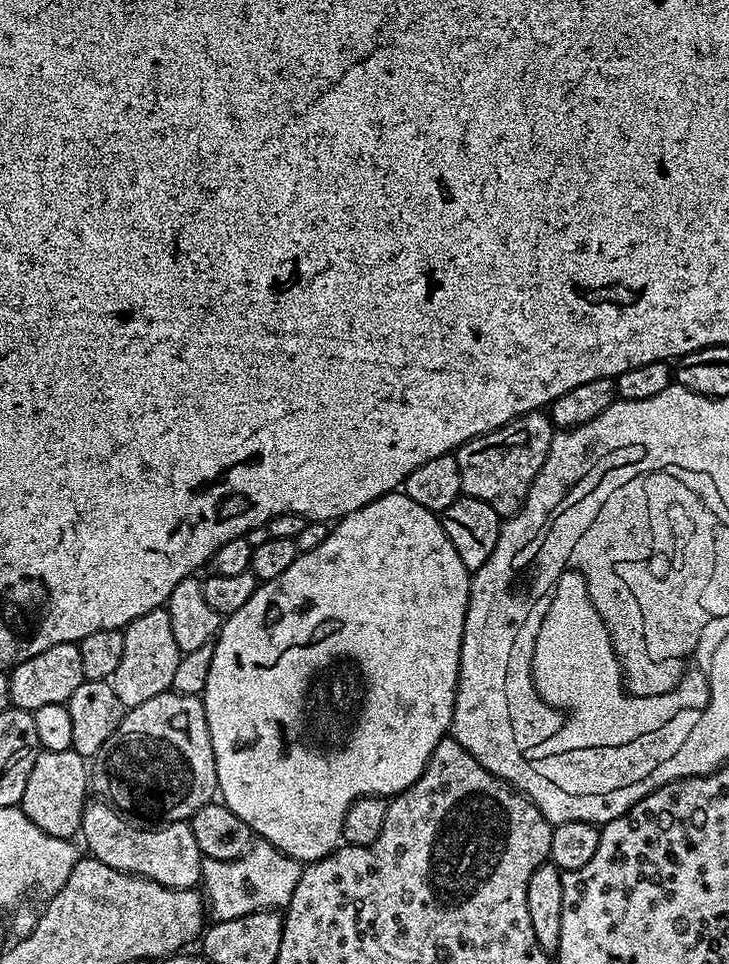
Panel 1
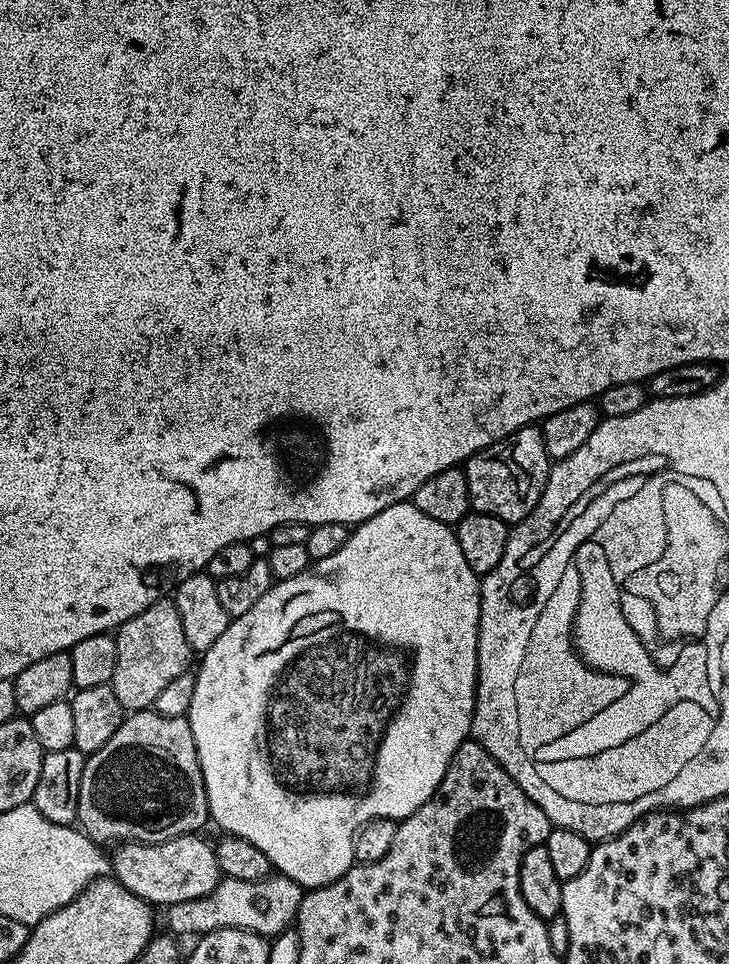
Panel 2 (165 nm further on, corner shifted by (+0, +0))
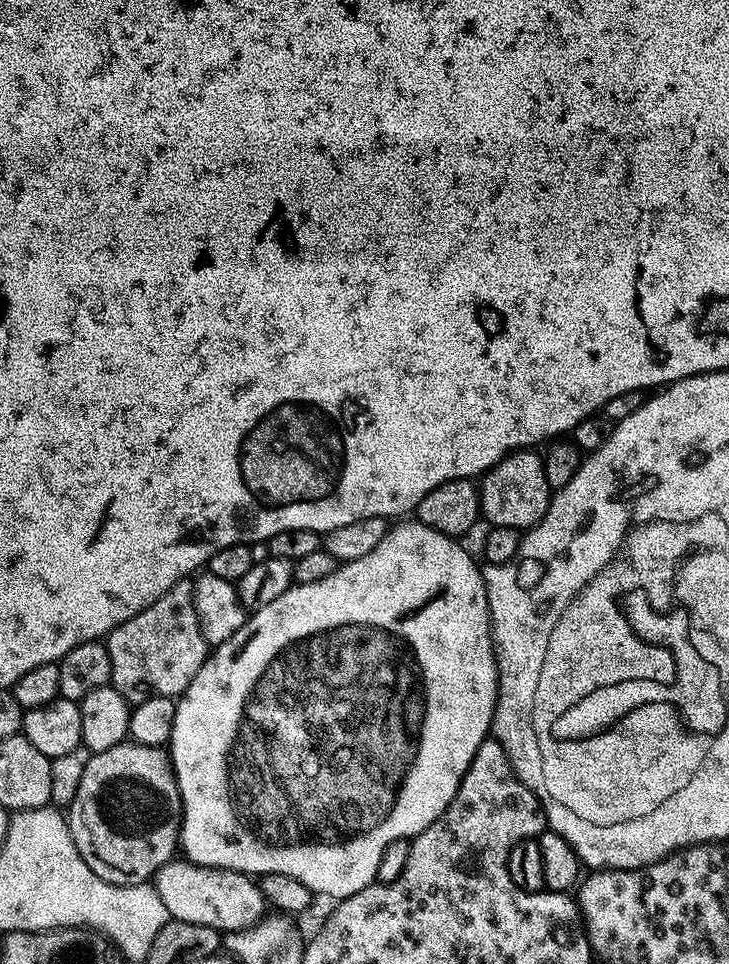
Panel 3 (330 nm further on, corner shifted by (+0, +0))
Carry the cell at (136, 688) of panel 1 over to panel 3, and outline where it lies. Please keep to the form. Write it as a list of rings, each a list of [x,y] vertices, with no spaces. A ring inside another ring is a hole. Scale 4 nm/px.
[[[191,579],[178,581],[158,598],[158,602],[146,606],[146,610],[134,614],[134,618],[108,633],[111,687],[118,689],[129,705],[141,704],[152,696],[179,697],[208,659],[210,645],[200,633],[198,614],[192,601],[192,585]]]

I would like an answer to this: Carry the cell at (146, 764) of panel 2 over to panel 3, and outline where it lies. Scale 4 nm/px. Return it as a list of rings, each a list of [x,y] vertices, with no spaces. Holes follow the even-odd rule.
[[[125,742],[118,746],[110,746],[110,750],[102,750],[89,755],[86,771],[82,773],[82,782],[78,782],[78,794],[74,794],[74,802],[66,810],[68,829],[76,843],[78,854],[102,878],[111,884],[146,884],[153,879],[157,869],[167,864],[177,855],[180,844],[180,826],[184,819],[184,804],[180,800],[180,788],[176,785],[176,771],[172,769],[172,757],[163,747],[148,746],[137,742]]]

